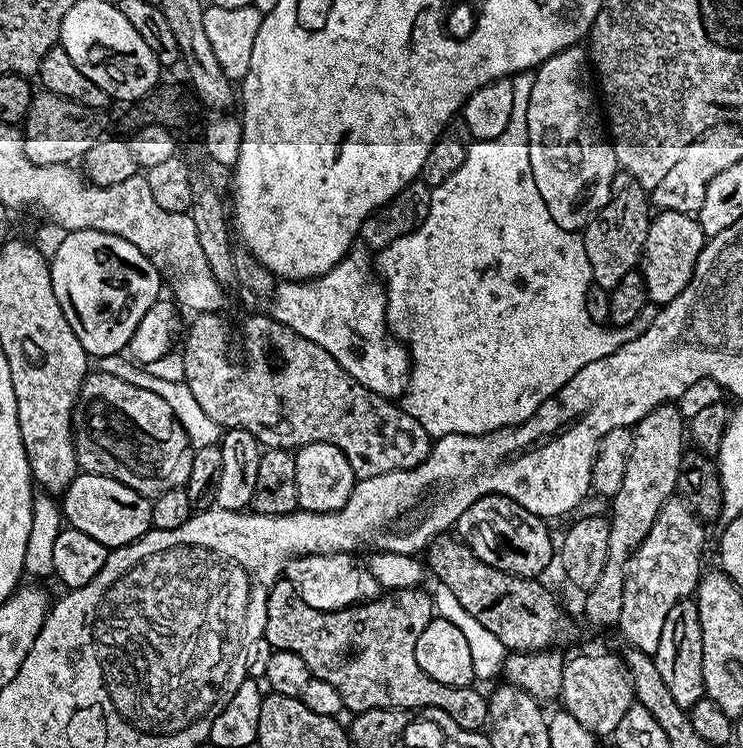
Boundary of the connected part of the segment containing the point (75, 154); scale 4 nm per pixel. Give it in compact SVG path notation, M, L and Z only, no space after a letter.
M37 91L32 97L28 115L22 121L24 149L30 162L50 166L51 164L72 164L79 161L101 139L97 113L73 100L62 98L53 92Z

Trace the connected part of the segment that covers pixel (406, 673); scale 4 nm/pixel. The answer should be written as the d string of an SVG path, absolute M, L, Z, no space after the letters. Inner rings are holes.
M281 578L268 595L262 636L267 640L269 649L298 654L298 658L306 662L315 679L330 682L330 686L334 686L334 690L342 694L342 702L349 713L355 714L375 708L437 708L446 710L446 714L450 714L450 718L454 718L454 722L458 722L462 730L479 732L488 724L488 701L485 693L480 693L476 686L459 688L434 682L434 678L430 678L420 669L418 658L414 658L418 634L422 634L422 630L426 630L428 623L434 619L432 600L420 591L416 588L388 590L374 600L354 604L350 608L339 608L336 612L323 612L314 610L314 606L306 606L306 602L302 602L290 581Z

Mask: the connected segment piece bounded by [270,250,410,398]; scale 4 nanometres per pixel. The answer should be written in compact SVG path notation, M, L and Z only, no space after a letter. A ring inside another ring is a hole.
M353 250L345 256L338 266L334 266L317 280L285 280L277 283L275 292L271 293L271 316L278 322L290 326L302 338L322 346L350 378L354 378L362 386L366 386L374 394L389 398L400 398L408 386L410 357L407 347L401 341L390 339L390 329L386 323L388 318L388 298L384 285L374 271L373 261L368 260L369 253L364 250Z

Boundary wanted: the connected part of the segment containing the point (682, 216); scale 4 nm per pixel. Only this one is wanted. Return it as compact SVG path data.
M659 211L649 221L640 263L649 303L663 306L673 301L685 289L693 276L698 254L704 249L705 243L706 237L699 219L691 213Z

